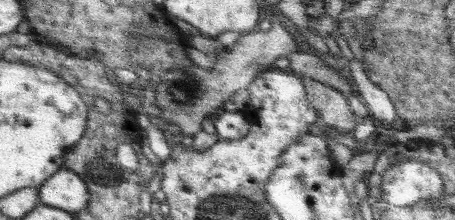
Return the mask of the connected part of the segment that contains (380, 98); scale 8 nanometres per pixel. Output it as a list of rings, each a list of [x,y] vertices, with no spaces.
[[[354,57],[349,66],[355,84],[359,89],[360,99],[366,106],[369,116],[377,118],[386,127],[391,126],[393,120],[397,118],[397,110],[388,95],[381,88],[372,84],[367,78],[364,65],[357,58]]]

